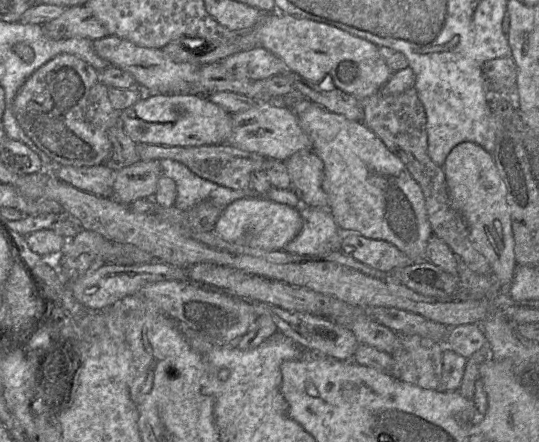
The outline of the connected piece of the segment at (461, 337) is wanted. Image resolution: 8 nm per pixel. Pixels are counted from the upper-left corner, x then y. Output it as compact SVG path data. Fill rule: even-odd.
M474 323L451 327L444 346L467 359L486 343L486 336L481 325Z

